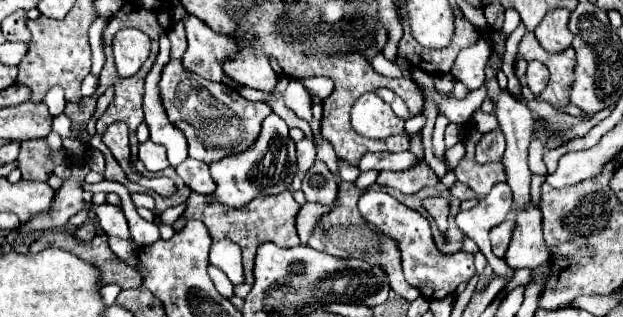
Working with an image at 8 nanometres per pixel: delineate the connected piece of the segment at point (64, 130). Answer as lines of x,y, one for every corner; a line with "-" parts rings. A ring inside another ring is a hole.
62,113
60,117
56,117
54,119
54,133
58,133
62,139
66,139
66,137
70,137
70,127
72,127
72,123
70,123
70,119

